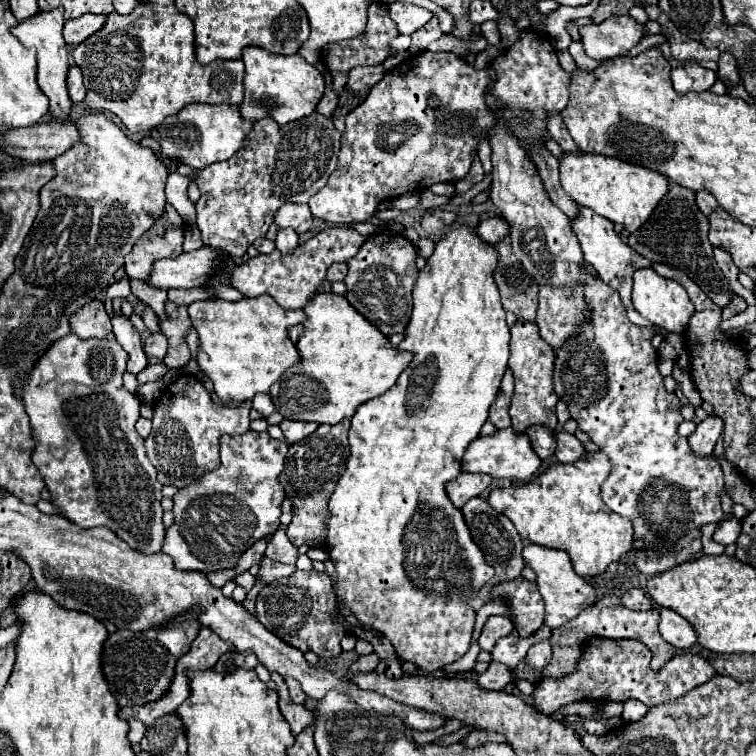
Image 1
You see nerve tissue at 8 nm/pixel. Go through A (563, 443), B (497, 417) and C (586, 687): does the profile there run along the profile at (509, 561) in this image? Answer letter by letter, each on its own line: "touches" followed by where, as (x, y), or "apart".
A: apart
B: apart
C: apart

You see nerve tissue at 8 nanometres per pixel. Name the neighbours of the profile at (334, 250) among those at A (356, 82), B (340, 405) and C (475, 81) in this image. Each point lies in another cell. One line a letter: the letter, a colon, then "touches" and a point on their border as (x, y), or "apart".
A: apart
B: touches (310, 297)
C: touches (343, 225)

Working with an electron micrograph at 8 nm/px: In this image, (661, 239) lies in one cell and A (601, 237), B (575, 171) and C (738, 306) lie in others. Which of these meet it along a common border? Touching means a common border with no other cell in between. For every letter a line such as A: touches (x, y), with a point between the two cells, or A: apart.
A: touches (637, 252)
B: touches (653, 210)
C: touches (730, 300)

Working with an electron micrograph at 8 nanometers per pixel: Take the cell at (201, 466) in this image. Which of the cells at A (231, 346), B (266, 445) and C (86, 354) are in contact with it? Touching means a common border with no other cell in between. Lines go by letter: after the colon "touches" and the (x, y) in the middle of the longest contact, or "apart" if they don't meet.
A: touches (216, 399)
B: touches (219, 457)
C: touches (152, 463)

